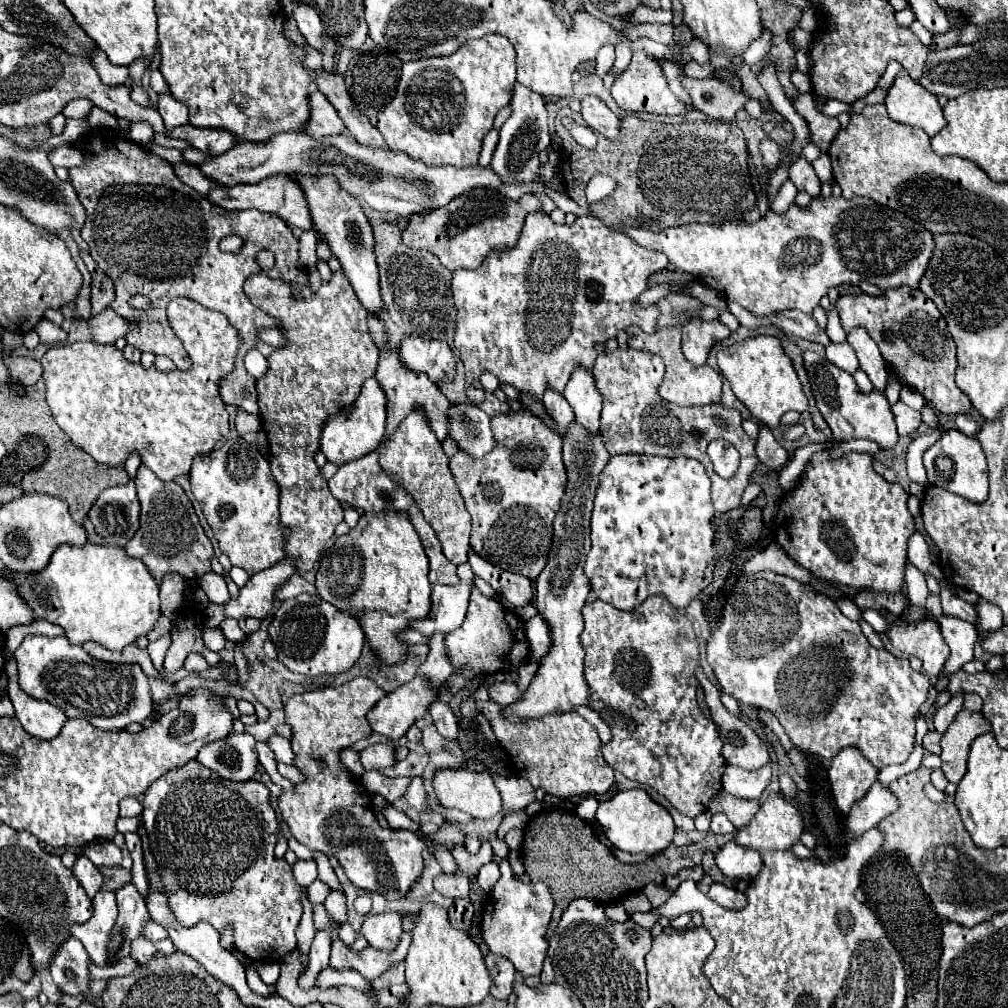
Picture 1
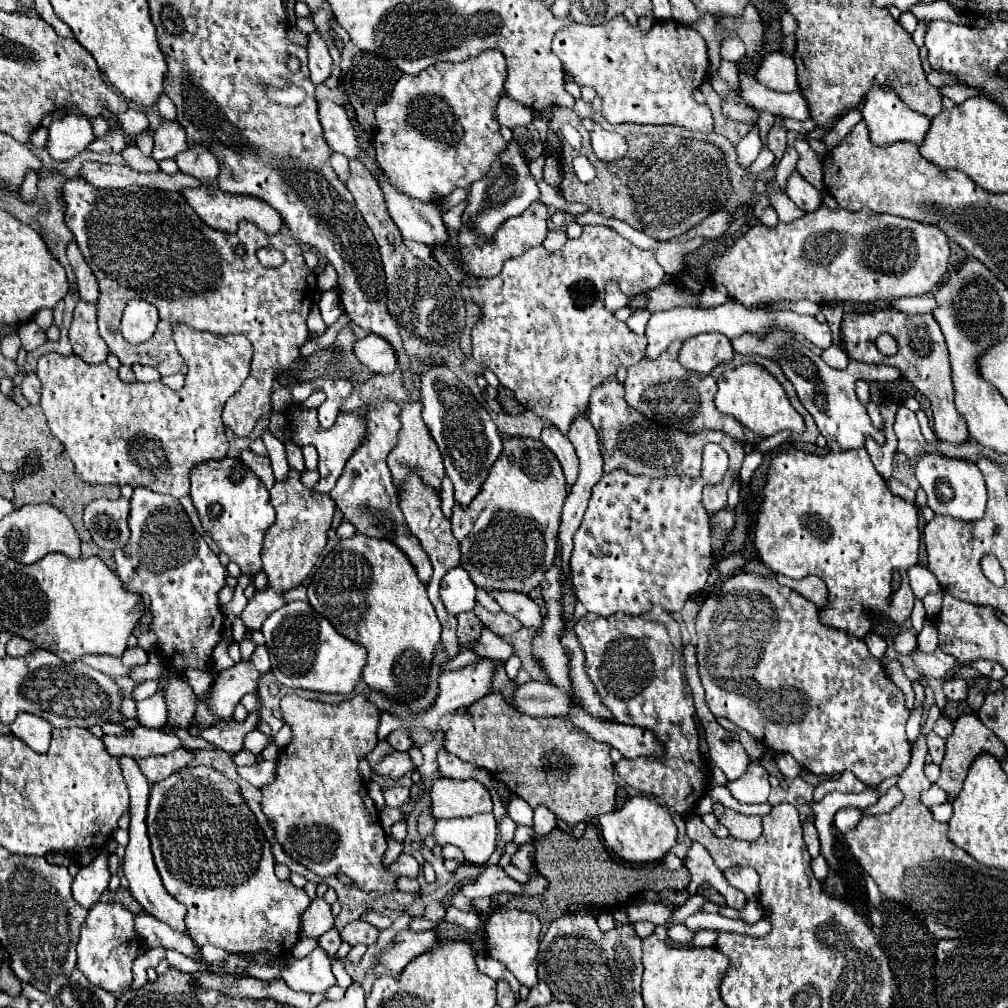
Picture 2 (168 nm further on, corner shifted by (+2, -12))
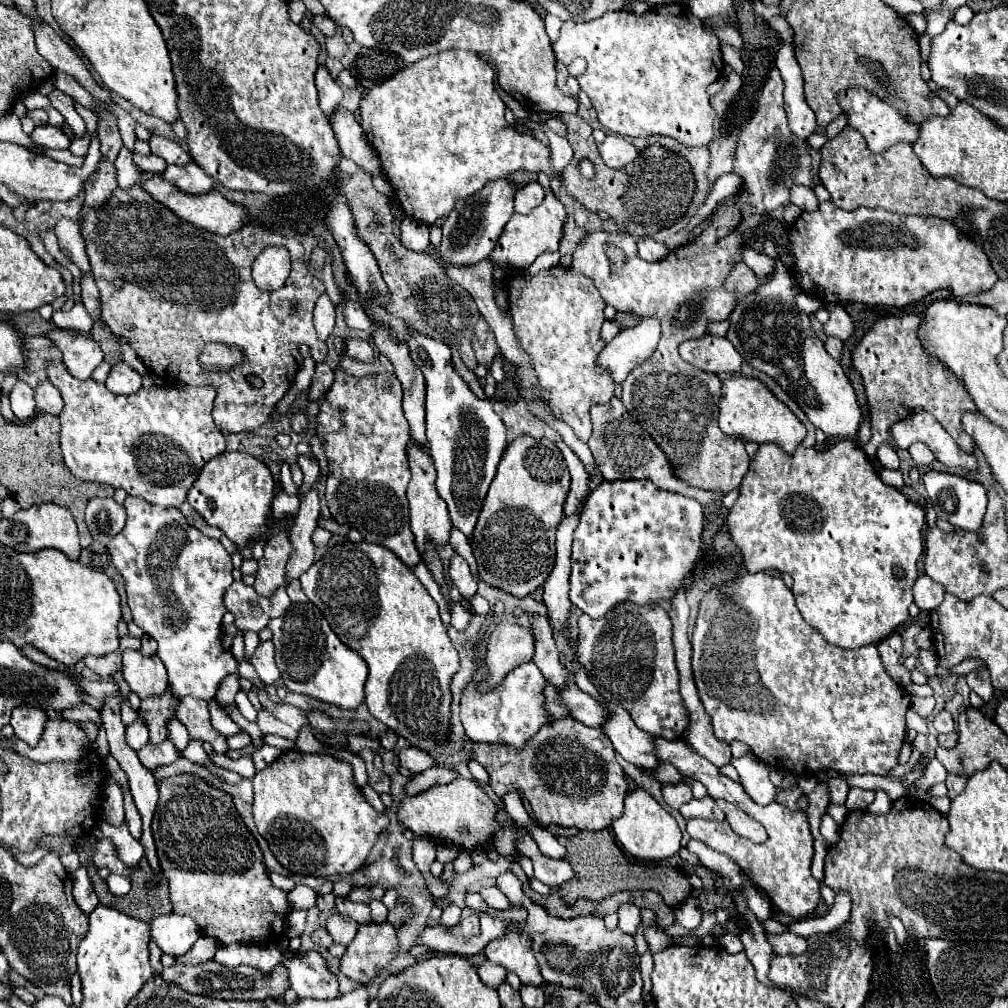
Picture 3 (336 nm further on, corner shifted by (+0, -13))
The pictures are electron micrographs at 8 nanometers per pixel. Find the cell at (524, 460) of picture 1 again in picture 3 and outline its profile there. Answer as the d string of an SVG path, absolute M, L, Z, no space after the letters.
M519 435L509 443L471 537L477 577L513 597L525 597L543 587L545 575L553 569L555 531L567 493L569 471L553 441Z

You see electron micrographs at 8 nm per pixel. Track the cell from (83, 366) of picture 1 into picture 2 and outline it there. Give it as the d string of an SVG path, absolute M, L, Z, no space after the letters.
M185 324L175 326L175 342L179 346L179 354L188 366L185 386L177 392L163 386L161 382L125 384L105 362L87 364L77 354L63 356L57 352L49 352L37 360L37 376L43 384L41 408L47 416L51 432L65 446L75 464L75 474L83 482L131 488L141 486L157 494L183 498L189 494L189 470L193 466L227 456L229 446L221 410L225 402L241 388L249 374L249 362L253 358L251 342L241 334L215 336L209 332L197 332Z

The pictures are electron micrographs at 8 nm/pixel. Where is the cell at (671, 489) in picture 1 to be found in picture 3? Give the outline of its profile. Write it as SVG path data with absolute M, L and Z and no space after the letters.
M603 481L601 487L597 487L597 491L589 495L585 509L581 513L581 521L573 535L573 571L569 593L571 603L579 607L583 613L591 615L593 619L603 617L613 607L625 601L631 601L641 607L663 601L671 603L701 559L703 521L703 507L695 499L659 489L649 481Z

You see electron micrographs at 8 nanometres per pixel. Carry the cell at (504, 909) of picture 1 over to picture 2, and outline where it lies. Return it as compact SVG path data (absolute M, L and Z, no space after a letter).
M497 908L495 914L487 922L487 952L491 958L503 962L507 970L515 974L515 978L525 986L537 984L537 948L539 948L539 920L521 910L503 910Z

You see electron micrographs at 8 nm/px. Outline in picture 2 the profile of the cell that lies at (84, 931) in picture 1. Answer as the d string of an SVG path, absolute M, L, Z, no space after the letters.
M97 902L88 911L81 926L81 938L77 944L77 968L99 988L121 994L133 984L133 962L139 956L139 936L135 936L133 914L121 904Z

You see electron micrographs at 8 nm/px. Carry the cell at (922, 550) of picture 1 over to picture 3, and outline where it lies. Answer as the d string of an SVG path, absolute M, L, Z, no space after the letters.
M921 575L915 585L913 585L913 597L919 609L923 611L933 611L939 607L941 599L943 599L945 591L941 589L939 583L935 583L933 579L929 579L927 575Z

